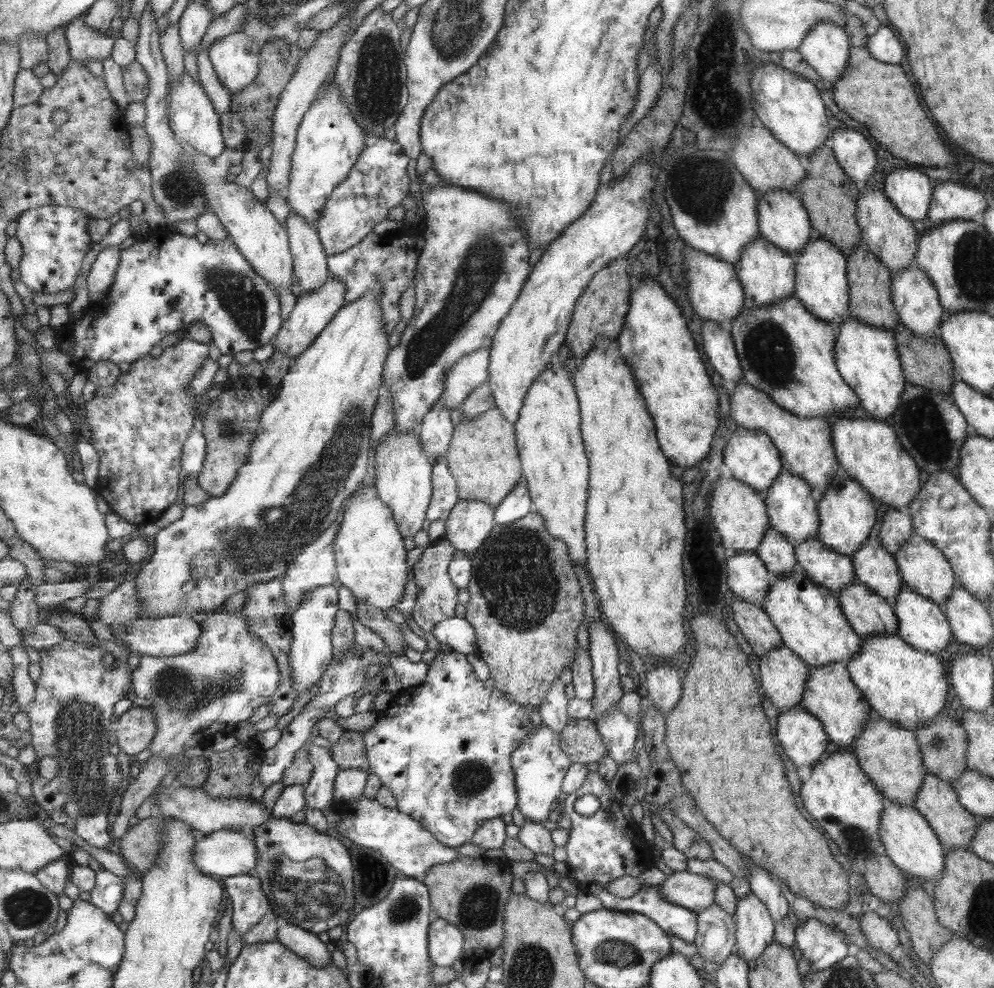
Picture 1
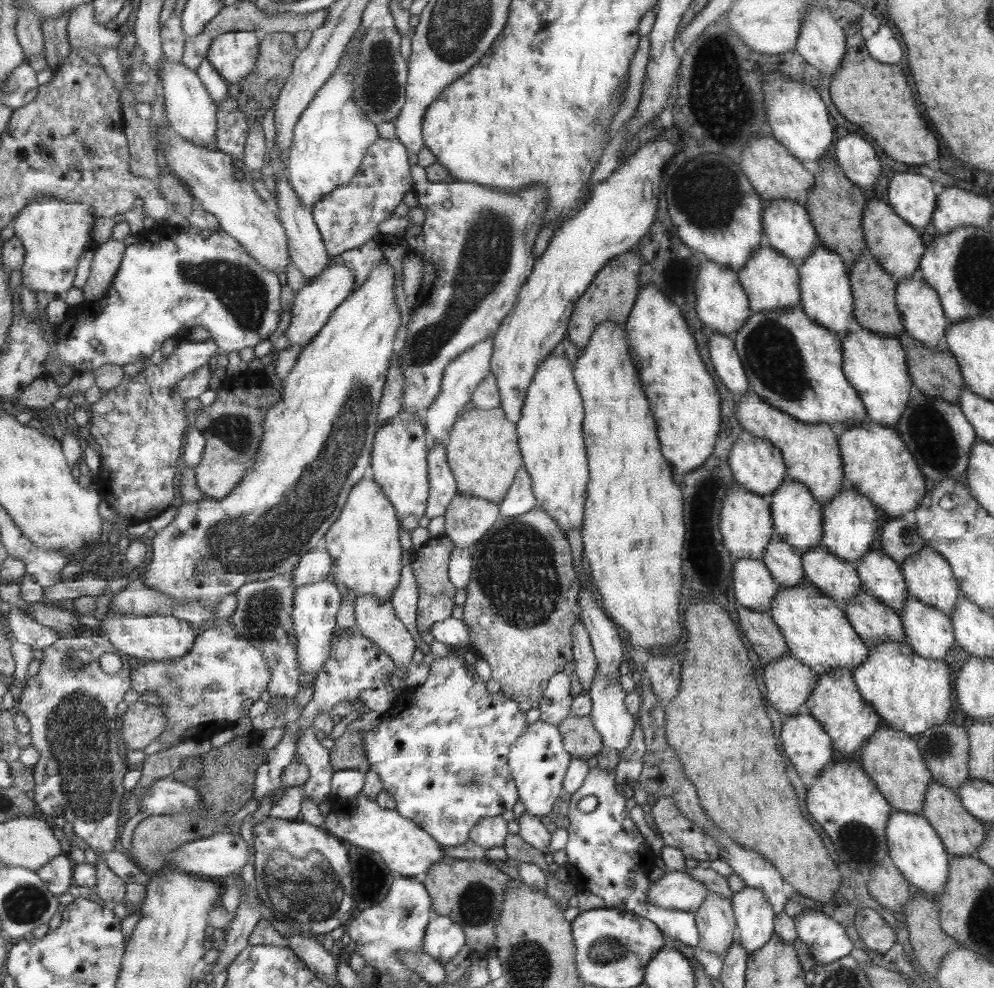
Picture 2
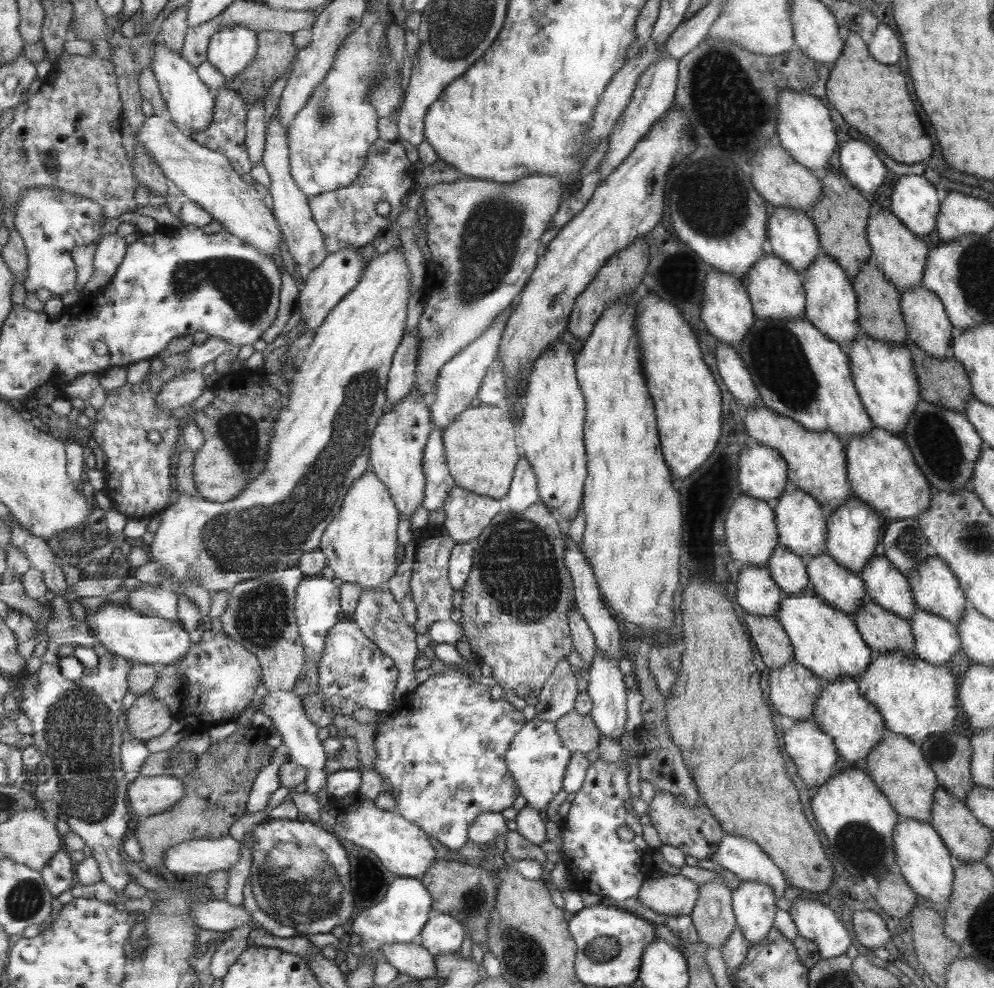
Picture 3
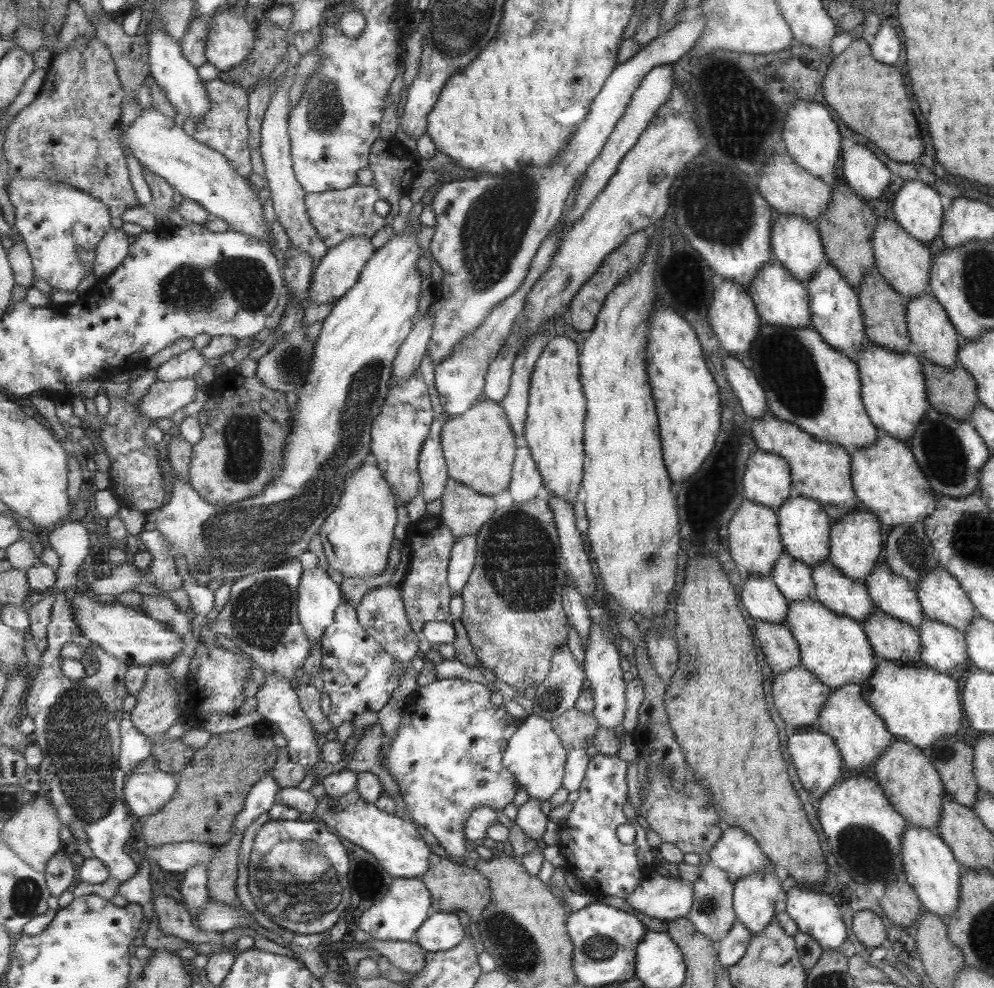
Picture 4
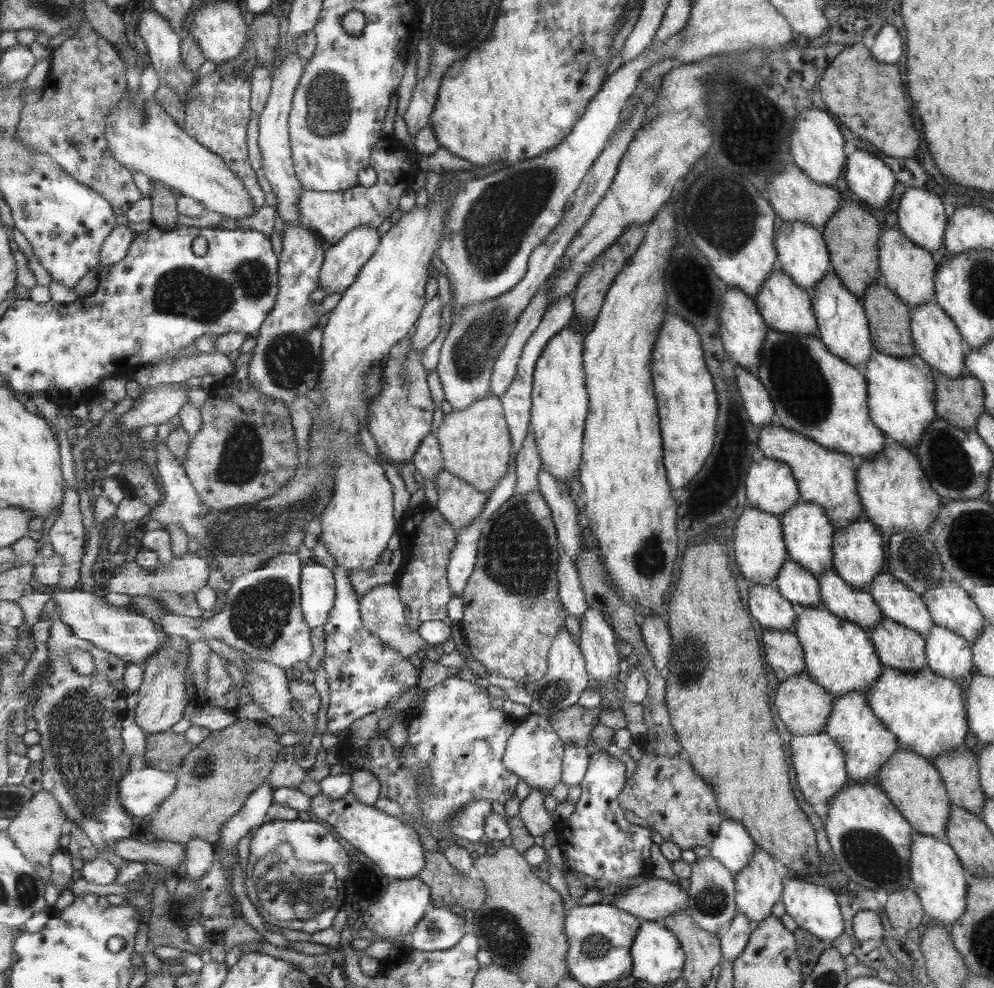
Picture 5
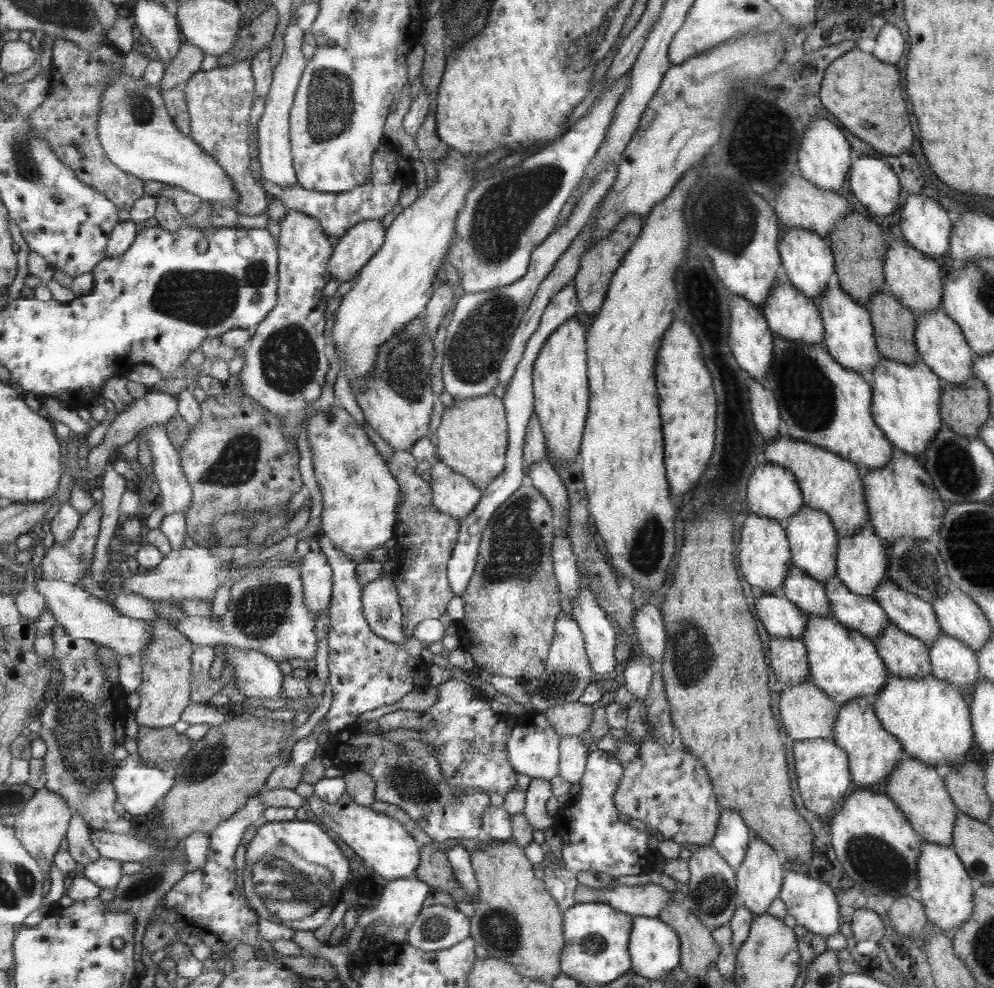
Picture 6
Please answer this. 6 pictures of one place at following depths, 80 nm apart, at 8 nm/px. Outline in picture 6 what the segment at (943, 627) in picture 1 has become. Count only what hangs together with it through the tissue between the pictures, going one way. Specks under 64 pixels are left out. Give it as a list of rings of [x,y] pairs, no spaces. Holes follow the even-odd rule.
[[[942,632],[940,638],[928,648],[928,657],[932,663],[931,674],[935,678],[952,682],[959,689],[973,686],[978,680],[975,654],[952,635]]]

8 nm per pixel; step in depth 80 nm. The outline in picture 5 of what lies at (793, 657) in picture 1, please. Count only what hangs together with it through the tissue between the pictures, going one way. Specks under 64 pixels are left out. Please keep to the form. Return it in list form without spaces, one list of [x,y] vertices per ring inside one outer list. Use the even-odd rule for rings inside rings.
[[[805,671],[781,682],[775,696],[775,708],[791,736],[813,736],[825,732],[826,720],[832,712],[833,704],[832,695],[824,687],[813,682]]]

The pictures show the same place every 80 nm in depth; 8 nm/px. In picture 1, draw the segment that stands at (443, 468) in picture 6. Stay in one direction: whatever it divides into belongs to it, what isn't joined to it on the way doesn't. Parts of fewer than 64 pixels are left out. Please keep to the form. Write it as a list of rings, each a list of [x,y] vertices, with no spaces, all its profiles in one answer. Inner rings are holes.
[[[460,498],[446,520],[444,538],[452,543],[456,551],[465,552],[473,558],[497,525],[495,512],[495,506]]]

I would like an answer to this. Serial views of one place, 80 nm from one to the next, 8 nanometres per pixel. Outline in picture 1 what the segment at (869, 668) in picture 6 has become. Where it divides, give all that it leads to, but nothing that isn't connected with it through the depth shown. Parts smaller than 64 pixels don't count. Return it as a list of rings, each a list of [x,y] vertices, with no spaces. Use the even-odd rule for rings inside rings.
[[[798,567],[789,577],[775,578],[761,607],[779,631],[783,646],[810,667],[833,662],[846,665],[859,651],[861,639],[844,617],[835,594],[812,582]]]

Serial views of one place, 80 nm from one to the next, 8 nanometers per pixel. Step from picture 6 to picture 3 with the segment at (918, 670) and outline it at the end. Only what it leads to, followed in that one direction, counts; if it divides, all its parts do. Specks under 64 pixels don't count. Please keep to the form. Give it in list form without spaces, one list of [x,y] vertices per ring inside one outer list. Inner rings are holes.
[[[868,597],[851,617],[874,654],[913,654],[914,634],[905,619],[877,606]]]

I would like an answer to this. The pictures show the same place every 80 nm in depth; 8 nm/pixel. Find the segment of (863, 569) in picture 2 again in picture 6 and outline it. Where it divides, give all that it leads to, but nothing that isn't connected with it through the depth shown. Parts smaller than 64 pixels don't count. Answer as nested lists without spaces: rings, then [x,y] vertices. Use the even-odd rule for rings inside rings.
[[[889,580],[879,584],[872,597],[884,609],[891,625],[919,639],[925,647],[931,647],[940,638],[942,632],[932,603]]]

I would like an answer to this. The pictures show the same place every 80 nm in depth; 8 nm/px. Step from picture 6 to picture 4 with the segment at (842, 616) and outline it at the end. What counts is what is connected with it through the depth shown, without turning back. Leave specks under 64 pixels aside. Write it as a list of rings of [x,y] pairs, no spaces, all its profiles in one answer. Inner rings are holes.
[[[826,559],[811,568],[812,580],[815,583],[813,598],[822,603],[837,615],[845,615],[855,619],[858,623],[867,620],[877,608],[868,594],[867,587],[861,581],[853,581],[843,574],[839,568],[833,566]]]

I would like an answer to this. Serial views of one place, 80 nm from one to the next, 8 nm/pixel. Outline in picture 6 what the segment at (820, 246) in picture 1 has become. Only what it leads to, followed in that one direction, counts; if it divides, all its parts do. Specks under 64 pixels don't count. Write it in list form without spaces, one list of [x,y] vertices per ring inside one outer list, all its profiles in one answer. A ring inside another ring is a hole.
[[[839,286],[829,287],[829,290],[826,290],[820,300],[816,302],[824,324],[824,340],[821,342],[824,350],[841,366],[868,377],[873,366],[879,362],[879,354],[875,350],[876,342],[873,342],[874,332],[871,330],[872,322],[869,322],[868,310],[857,306],[857,302]]]

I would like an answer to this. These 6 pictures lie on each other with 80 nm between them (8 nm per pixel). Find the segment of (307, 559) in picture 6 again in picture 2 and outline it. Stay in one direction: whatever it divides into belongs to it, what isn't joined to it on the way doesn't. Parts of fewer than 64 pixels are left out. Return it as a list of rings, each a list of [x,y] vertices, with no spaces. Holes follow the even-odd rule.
[[[317,582],[296,588],[294,594],[294,623],[297,633],[297,654],[305,676],[316,677],[331,658],[334,632],[342,607],[343,593],[331,582]]]

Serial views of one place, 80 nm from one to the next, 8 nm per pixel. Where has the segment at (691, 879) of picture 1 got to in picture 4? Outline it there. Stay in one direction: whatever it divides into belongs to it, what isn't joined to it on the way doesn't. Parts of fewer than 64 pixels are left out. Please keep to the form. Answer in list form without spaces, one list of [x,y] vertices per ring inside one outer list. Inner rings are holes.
[[[652,874],[628,894],[627,905],[635,912],[662,921],[685,917],[692,906],[692,885],[679,878]]]

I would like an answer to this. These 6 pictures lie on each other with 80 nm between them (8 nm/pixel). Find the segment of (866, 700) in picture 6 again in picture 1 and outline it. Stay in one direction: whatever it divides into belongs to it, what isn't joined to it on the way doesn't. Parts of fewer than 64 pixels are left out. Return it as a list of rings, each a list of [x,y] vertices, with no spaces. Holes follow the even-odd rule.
[[[841,662],[809,666],[808,682],[798,706],[824,723],[825,734],[828,734],[833,744],[847,750],[853,748],[854,740],[874,715],[869,703],[852,682],[847,666]]]

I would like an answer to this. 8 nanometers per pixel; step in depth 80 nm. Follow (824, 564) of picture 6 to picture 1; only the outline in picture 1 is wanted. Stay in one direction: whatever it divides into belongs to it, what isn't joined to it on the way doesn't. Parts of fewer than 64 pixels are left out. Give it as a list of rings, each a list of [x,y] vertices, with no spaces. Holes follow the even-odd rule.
[[[782,469],[780,476],[774,484],[766,489],[765,506],[768,507],[769,522],[773,531],[779,532],[793,547],[813,539],[817,534],[817,516],[815,506],[817,502],[811,498],[811,488],[805,484],[804,479]]]

